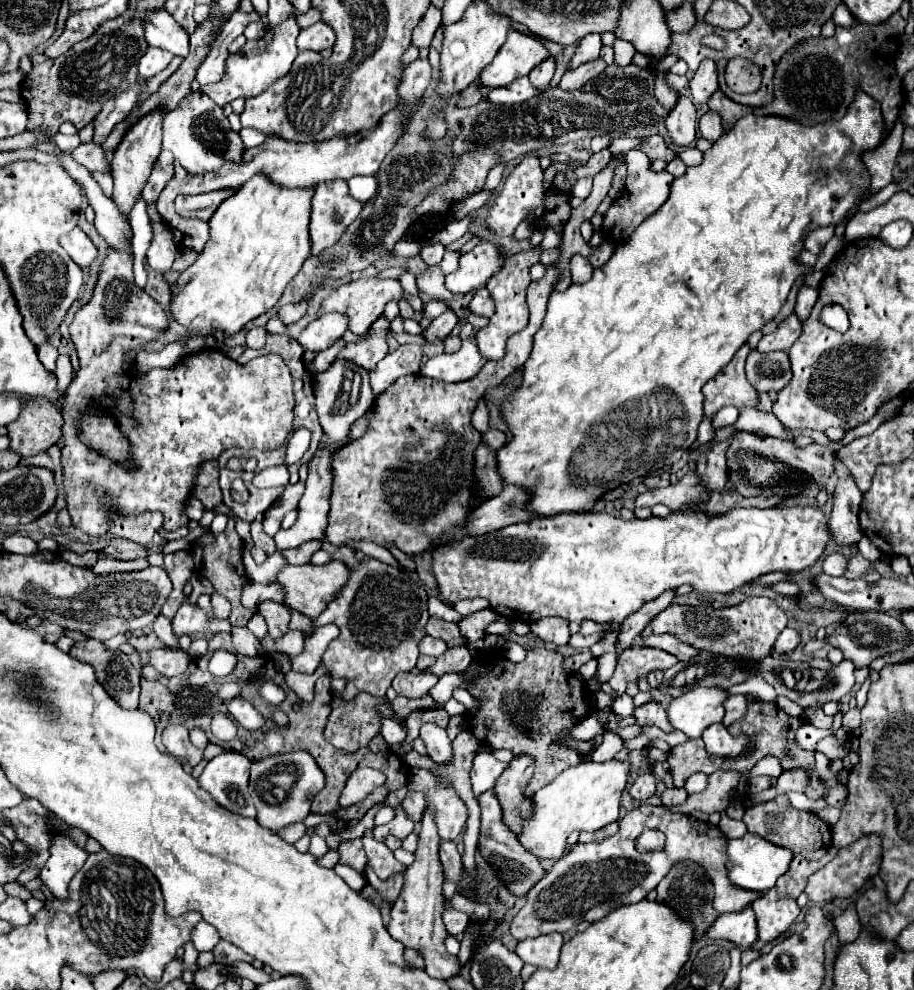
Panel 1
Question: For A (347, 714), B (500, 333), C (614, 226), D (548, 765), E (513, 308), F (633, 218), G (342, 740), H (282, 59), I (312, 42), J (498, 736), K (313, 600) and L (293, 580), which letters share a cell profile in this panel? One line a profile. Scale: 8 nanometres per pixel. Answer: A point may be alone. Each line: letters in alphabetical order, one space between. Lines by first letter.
A G
B E
C F
D J
H
I
K L

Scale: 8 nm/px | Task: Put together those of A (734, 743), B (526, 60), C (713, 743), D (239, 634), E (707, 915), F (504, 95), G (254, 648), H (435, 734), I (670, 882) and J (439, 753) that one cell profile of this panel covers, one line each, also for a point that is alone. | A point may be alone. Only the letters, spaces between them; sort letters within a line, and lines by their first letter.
A C
B
D G
E I
F
H J

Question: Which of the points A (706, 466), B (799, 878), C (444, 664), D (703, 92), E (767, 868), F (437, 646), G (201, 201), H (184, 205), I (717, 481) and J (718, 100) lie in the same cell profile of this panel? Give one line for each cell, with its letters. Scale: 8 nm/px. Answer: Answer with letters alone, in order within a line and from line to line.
A I
B
C
D
E
F
G H
J

